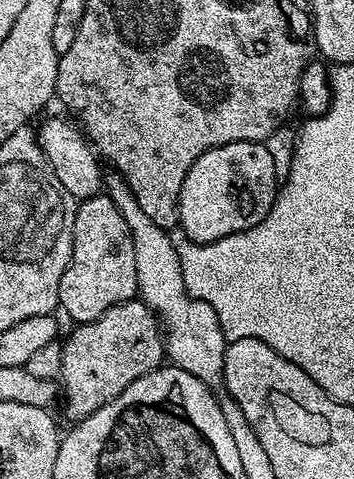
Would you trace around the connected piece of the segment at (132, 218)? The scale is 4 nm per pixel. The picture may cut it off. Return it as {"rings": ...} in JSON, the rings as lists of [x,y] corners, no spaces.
{"rings":[[[113,172],[104,179],[103,186],[107,191],[110,200],[115,204],[115,208],[119,208],[119,212],[123,216],[123,220],[127,222],[127,228],[131,232],[131,244],[133,245],[133,251],[135,252],[135,272],[137,273],[137,294],[142,302],[149,307],[156,315],[158,322],[160,323],[160,329],[163,331],[163,341],[164,341],[164,357],[168,359],[170,363],[174,366],[178,366],[183,372],[191,372],[191,376],[195,376],[199,380],[203,380],[203,384],[207,384],[209,389],[217,392],[224,387],[225,377],[223,376],[223,360],[225,359],[225,348],[226,340],[223,336],[223,328],[219,328],[219,316],[215,316],[215,308],[211,308],[211,304],[206,302],[195,302],[190,298],[189,293],[187,292],[185,285],[183,284],[183,272],[181,271],[181,265],[179,264],[179,256],[177,255],[179,246],[178,243],[173,243],[169,239],[170,231],[166,227],[159,226],[155,224],[153,220],[148,219],[143,213],[143,208],[139,208],[139,200],[135,200],[135,196],[131,192],[131,188],[123,181],[120,174]]]}

